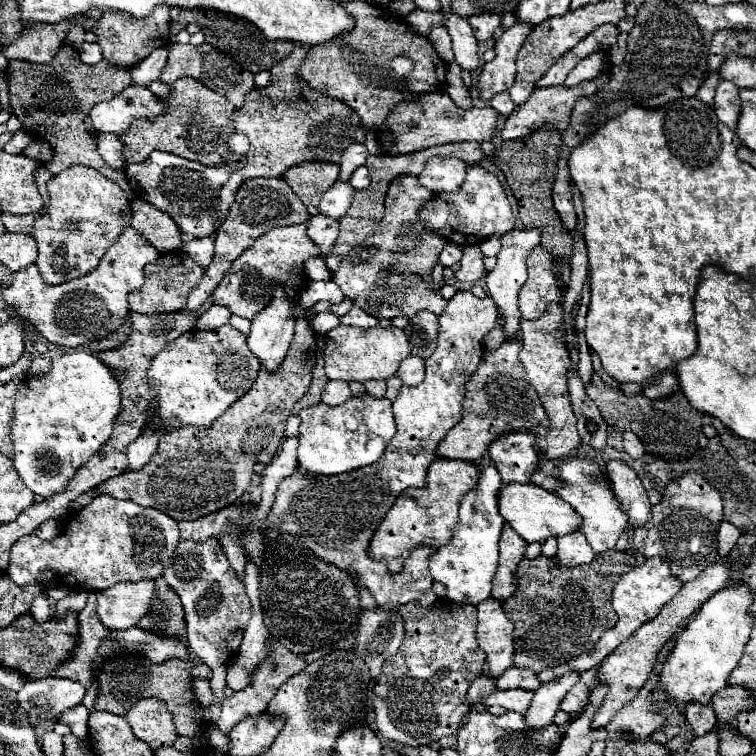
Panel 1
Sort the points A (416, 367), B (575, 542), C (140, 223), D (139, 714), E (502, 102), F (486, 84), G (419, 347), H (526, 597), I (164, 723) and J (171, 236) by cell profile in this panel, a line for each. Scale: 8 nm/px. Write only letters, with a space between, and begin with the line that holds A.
A
B
C J
D I
E
F
G
H

